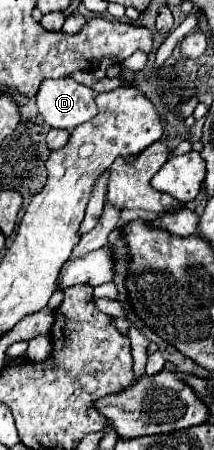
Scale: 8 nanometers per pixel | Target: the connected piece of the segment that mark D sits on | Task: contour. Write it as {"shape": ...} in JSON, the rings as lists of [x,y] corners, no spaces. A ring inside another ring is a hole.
{"shape":[[[73,78],[45,80],[37,92],[37,108],[51,128],[69,132],[99,112],[93,90]]]}

